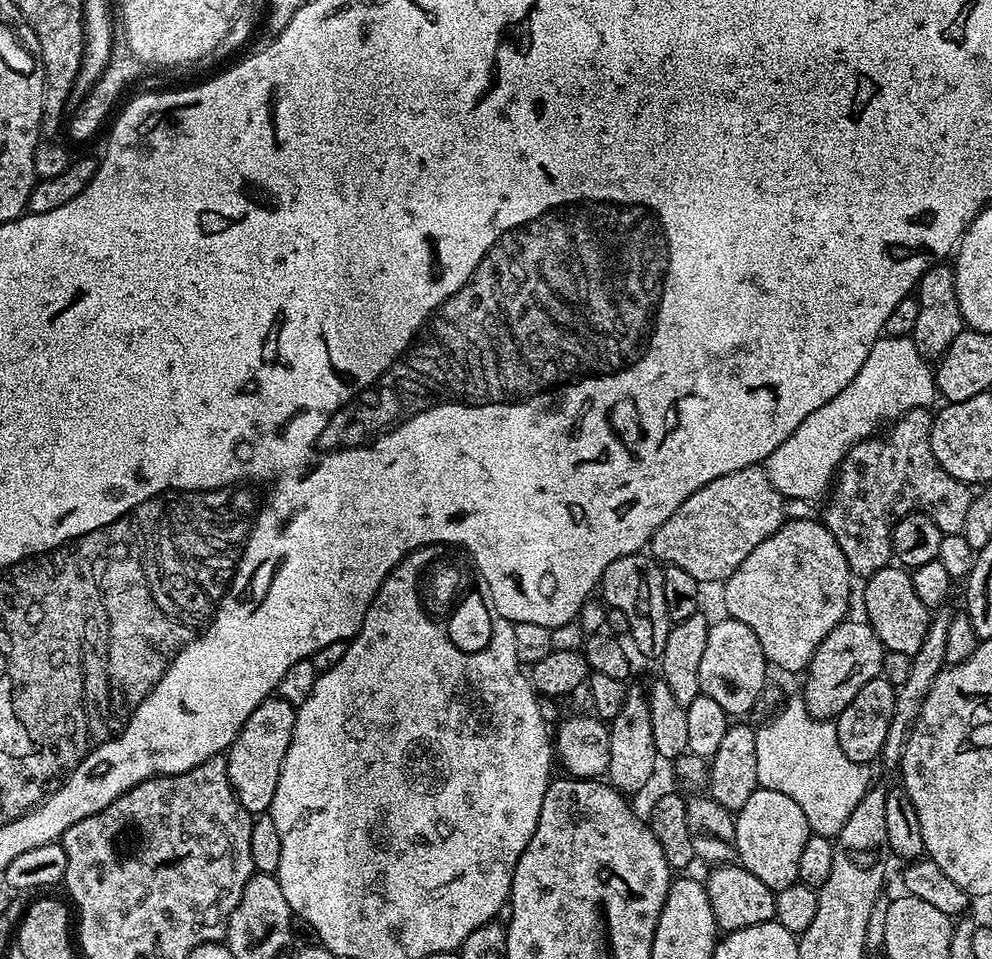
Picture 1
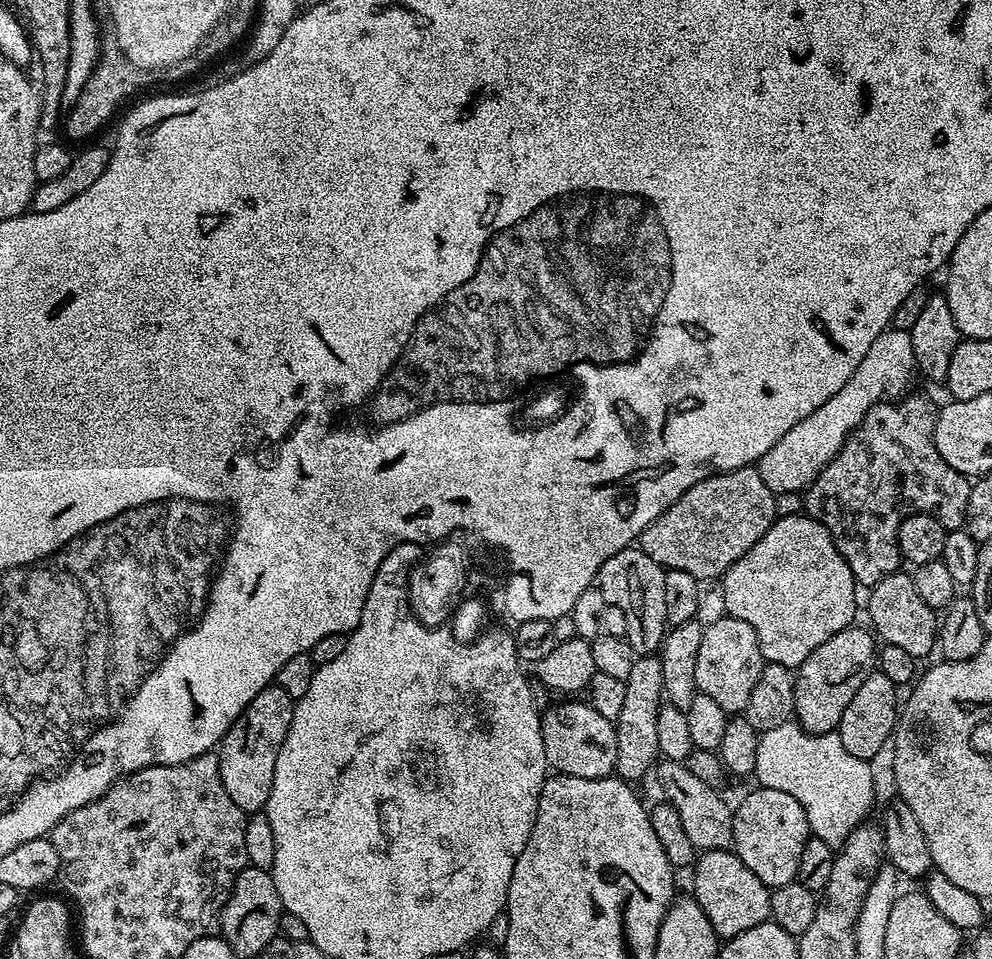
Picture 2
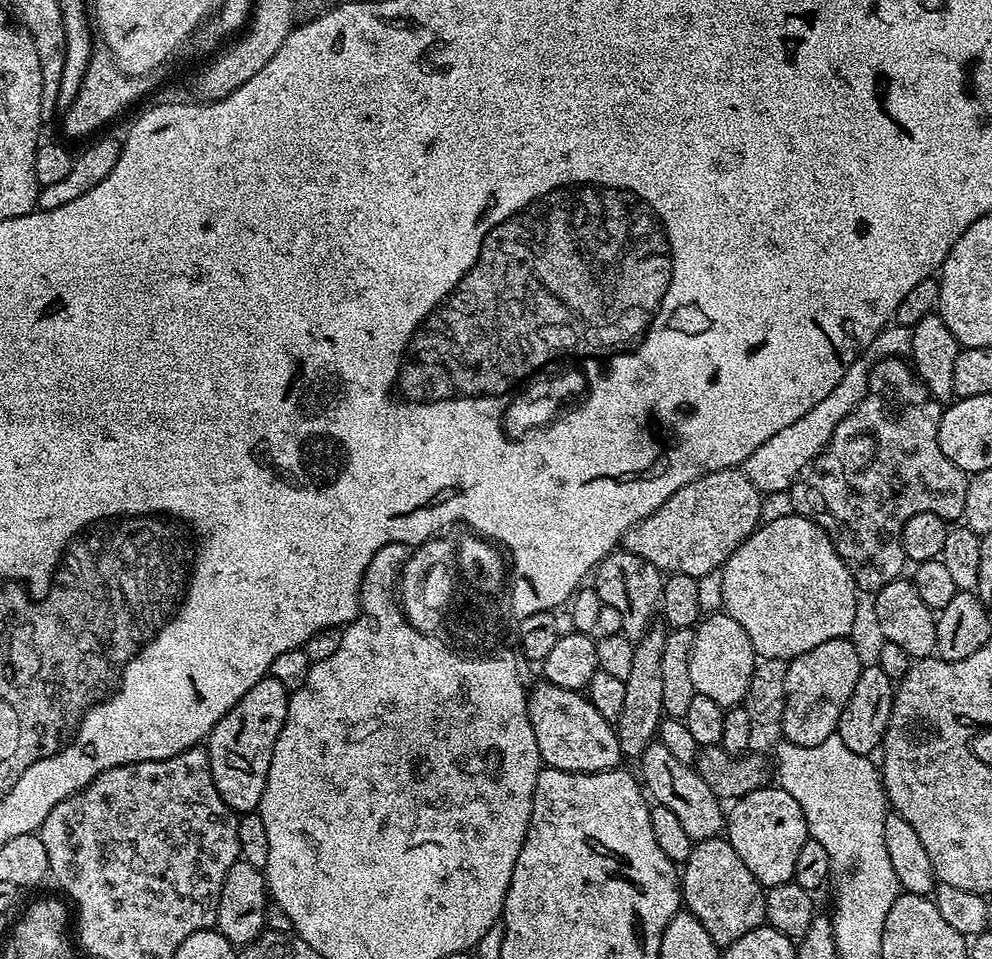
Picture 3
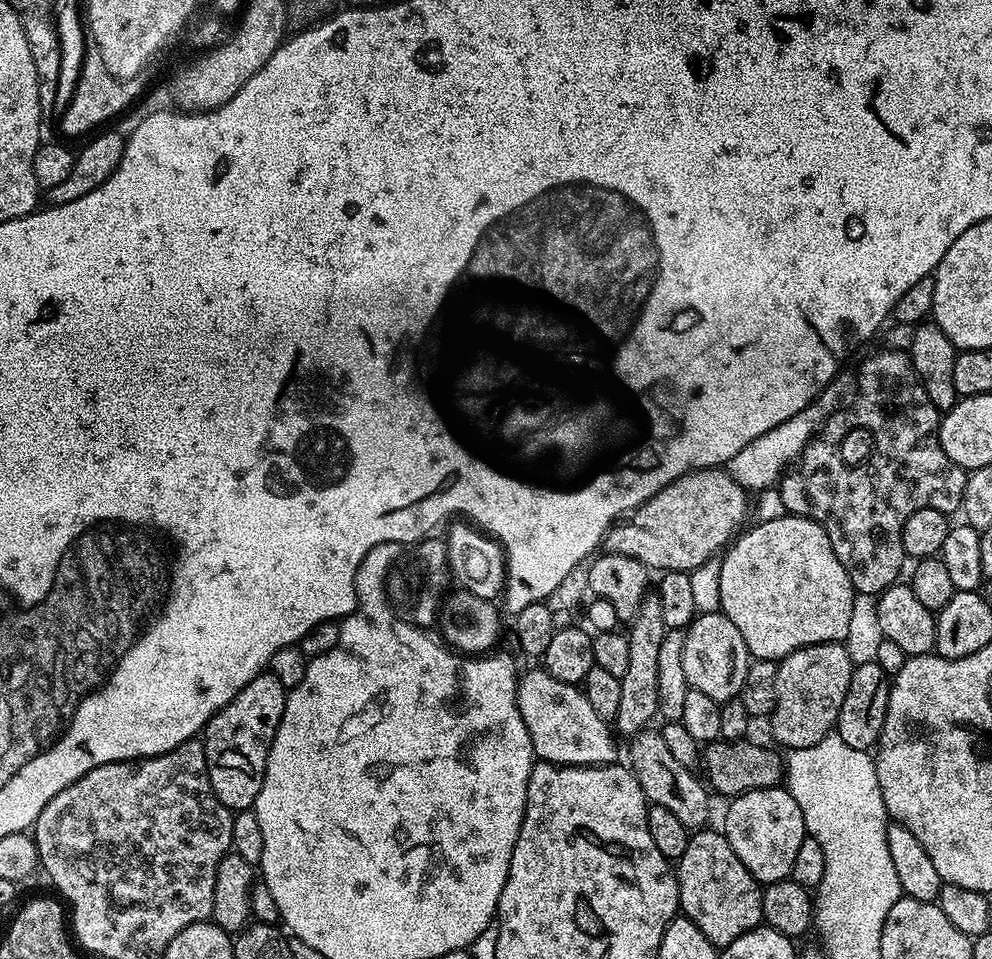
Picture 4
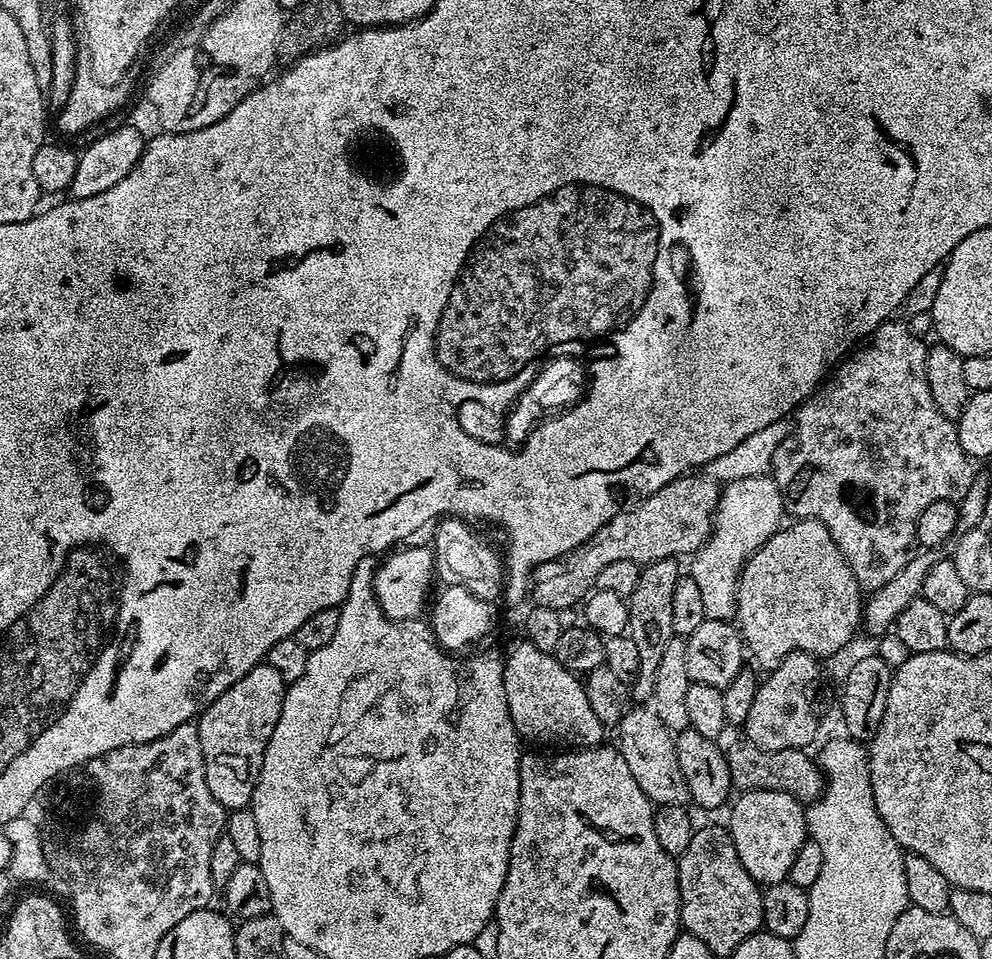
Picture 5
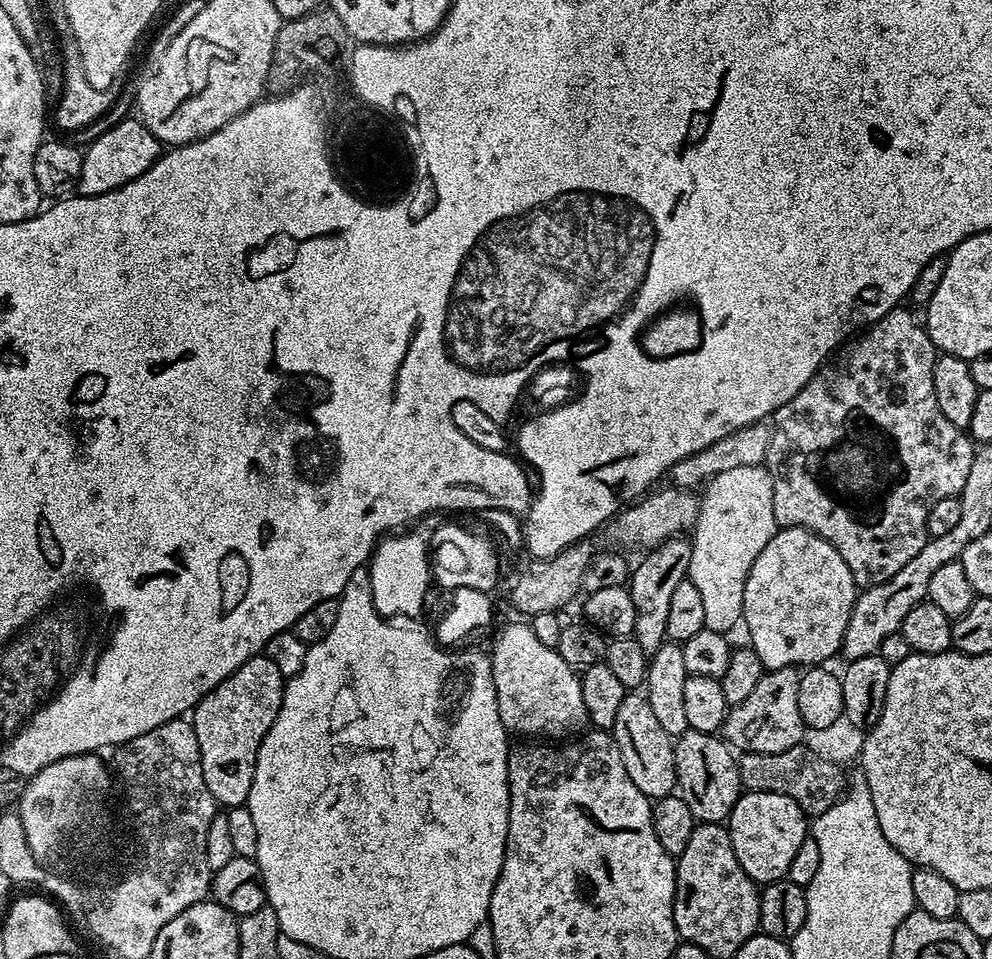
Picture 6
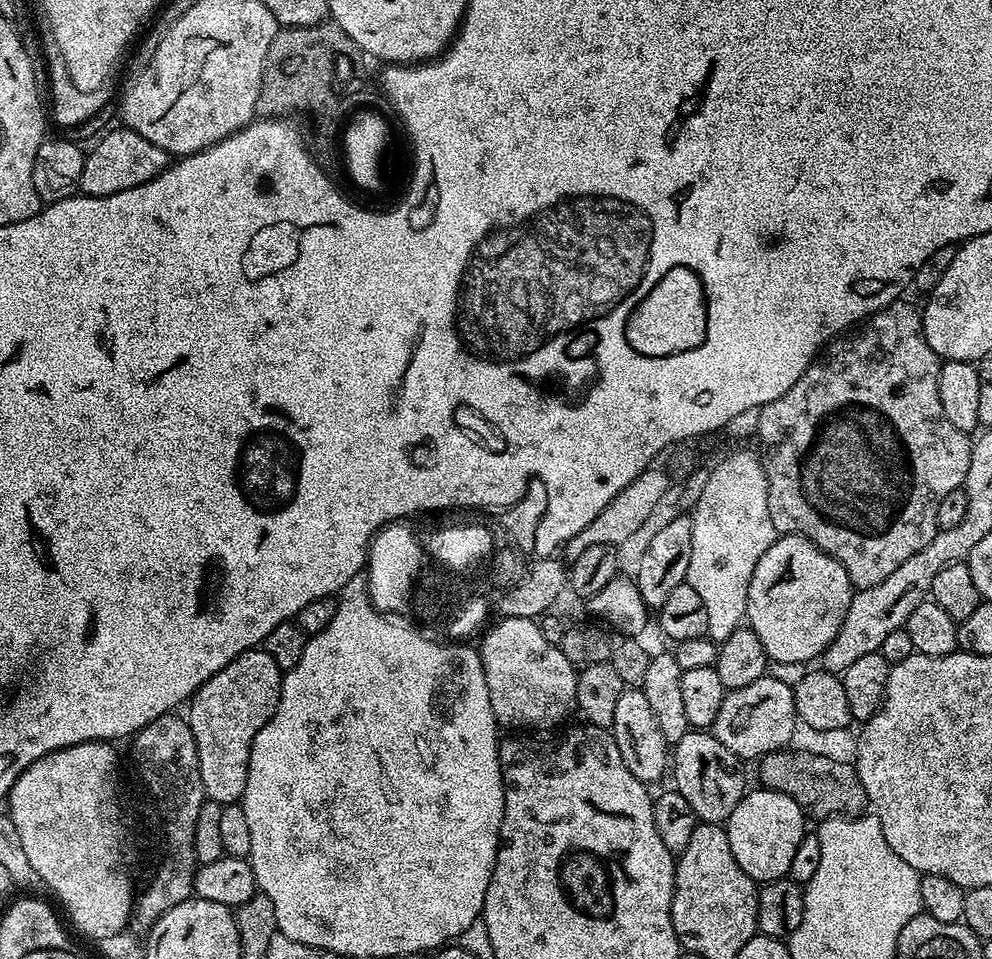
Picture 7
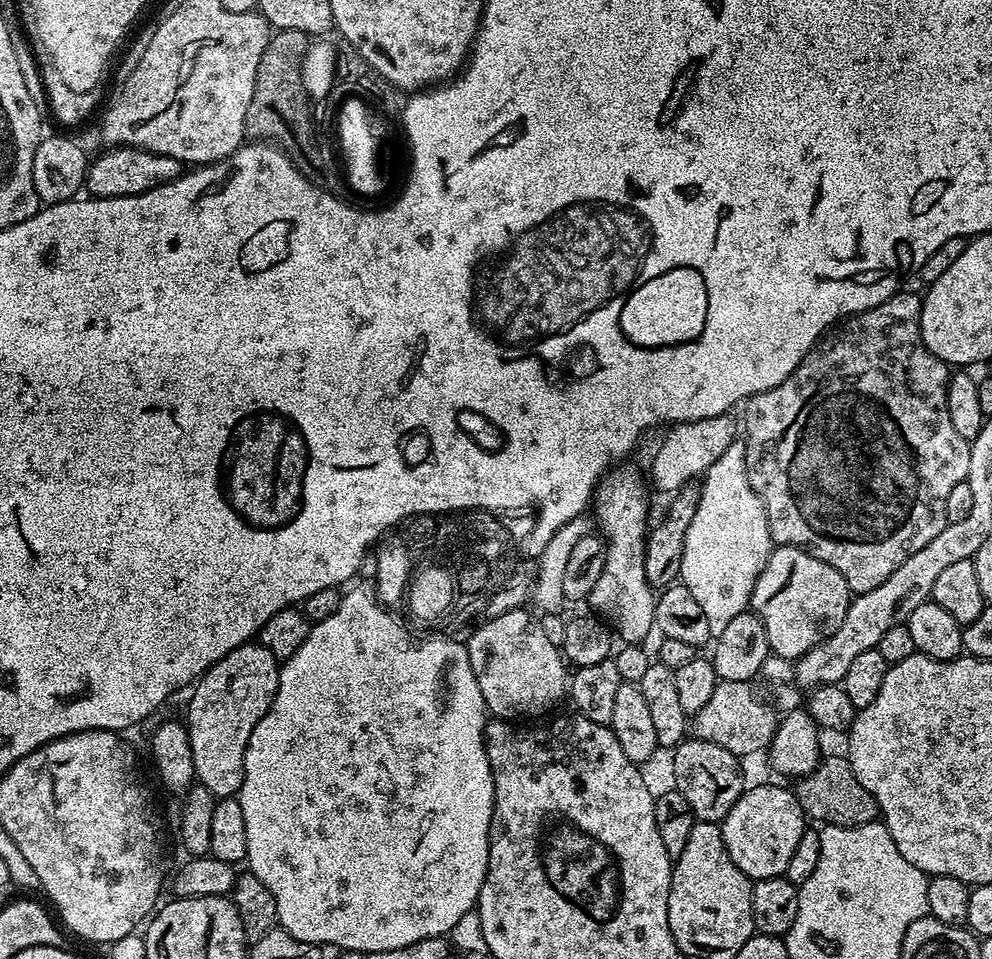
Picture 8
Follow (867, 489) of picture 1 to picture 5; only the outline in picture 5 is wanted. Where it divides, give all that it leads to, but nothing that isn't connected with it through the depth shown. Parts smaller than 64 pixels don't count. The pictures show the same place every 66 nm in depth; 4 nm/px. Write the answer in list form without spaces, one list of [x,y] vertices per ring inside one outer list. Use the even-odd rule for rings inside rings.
[[[889,318],[876,327],[875,332],[872,333],[864,346],[865,348],[861,352],[854,353],[852,357],[849,355],[847,358],[841,359],[831,369],[830,375],[823,381],[822,387],[813,392],[796,409],[794,413],[794,421],[796,420],[796,428],[794,424],[794,440],[796,436],[796,444],[785,442],[778,446],[778,450],[774,450],[770,475],[776,480],[778,490],[781,491],[781,498],[784,500],[784,512],[788,514],[793,512],[793,517],[796,518],[807,518],[822,522],[822,526],[826,526],[826,530],[830,530],[830,538],[834,538],[842,558],[846,558],[846,562],[850,566],[854,578],[860,583],[861,589],[873,593],[882,586],[886,586],[886,582],[890,582],[890,578],[894,578],[894,574],[898,574],[898,570],[902,570],[908,565],[908,561],[912,559],[918,514],[922,514],[922,510],[926,510],[926,506],[931,506],[933,502],[942,502],[943,500],[959,502],[968,492],[968,487],[971,486],[974,479],[974,473],[972,473],[973,461],[962,450],[962,442],[958,442],[955,423],[945,418],[938,410],[938,406],[934,406],[934,398],[930,398],[930,382],[926,382],[926,354],[929,345],[927,343],[923,344],[906,325],[899,324],[896,318]],[[818,432],[822,432],[822,434],[830,432],[832,440],[824,440],[824,438],[816,440]],[[848,440],[878,440],[880,444],[878,444],[876,454],[880,454],[880,460],[886,462],[886,452],[888,452],[888,470],[876,472],[876,480],[872,480],[872,482],[870,482],[870,478],[866,478],[866,480],[850,478],[848,476]],[[851,486],[866,486],[868,492],[848,492],[848,488]]]

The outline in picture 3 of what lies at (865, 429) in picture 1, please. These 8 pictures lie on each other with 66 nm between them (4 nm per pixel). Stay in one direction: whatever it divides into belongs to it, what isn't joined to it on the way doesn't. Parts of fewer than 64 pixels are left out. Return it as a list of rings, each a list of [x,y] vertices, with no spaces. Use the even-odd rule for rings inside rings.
[[[895,322],[889,323],[887,328],[876,335],[874,342],[870,342],[870,346],[856,357],[846,370],[842,382],[838,382],[838,386],[834,386],[834,390],[830,390],[830,394],[826,394],[826,398],[822,398],[818,406],[806,410],[806,414],[802,414],[798,422],[790,422],[786,430],[778,430],[778,434],[766,438],[766,442],[762,442],[762,446],[758,446],[754,454],[745,458],[742,471],[746,478],[754,482],[761,494],[789,491],[793,482],[804,475],[808,465],[827,448],[838,422],[849,416],[868,395],[868,373],[872,371],[872,365],[880,360],[907,357],[911,350],[912,329]]]

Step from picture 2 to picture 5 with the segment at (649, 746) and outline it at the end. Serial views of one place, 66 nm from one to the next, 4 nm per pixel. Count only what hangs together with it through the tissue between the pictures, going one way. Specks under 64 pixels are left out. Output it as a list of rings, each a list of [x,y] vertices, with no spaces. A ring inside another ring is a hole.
[[[656,560],[652,564],[641,567],[638,586],[626,597],[628,605],[628,630],[626,635],[638,646],[638,674],[631,681],[630,696],[636,702],[651,701],[654,694],[654,678],[658,674],[658,666],[662,663],[662,654],[666,650],[666,642],[674,635],[674,586],[680,581],[681,561]]]

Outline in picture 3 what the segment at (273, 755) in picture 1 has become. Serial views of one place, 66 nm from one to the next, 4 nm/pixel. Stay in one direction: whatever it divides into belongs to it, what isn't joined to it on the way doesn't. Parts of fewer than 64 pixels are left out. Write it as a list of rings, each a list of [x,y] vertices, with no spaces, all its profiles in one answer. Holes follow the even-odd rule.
[[[270,674],[259,680],[212,728],[206,738],[208,763],[212,771],[212,784],[220,797],[237,814],[257,811],[262,790],[266,790],[266,778],[270,770],[272,747],[286,722],[289,693],[282,682]]]

